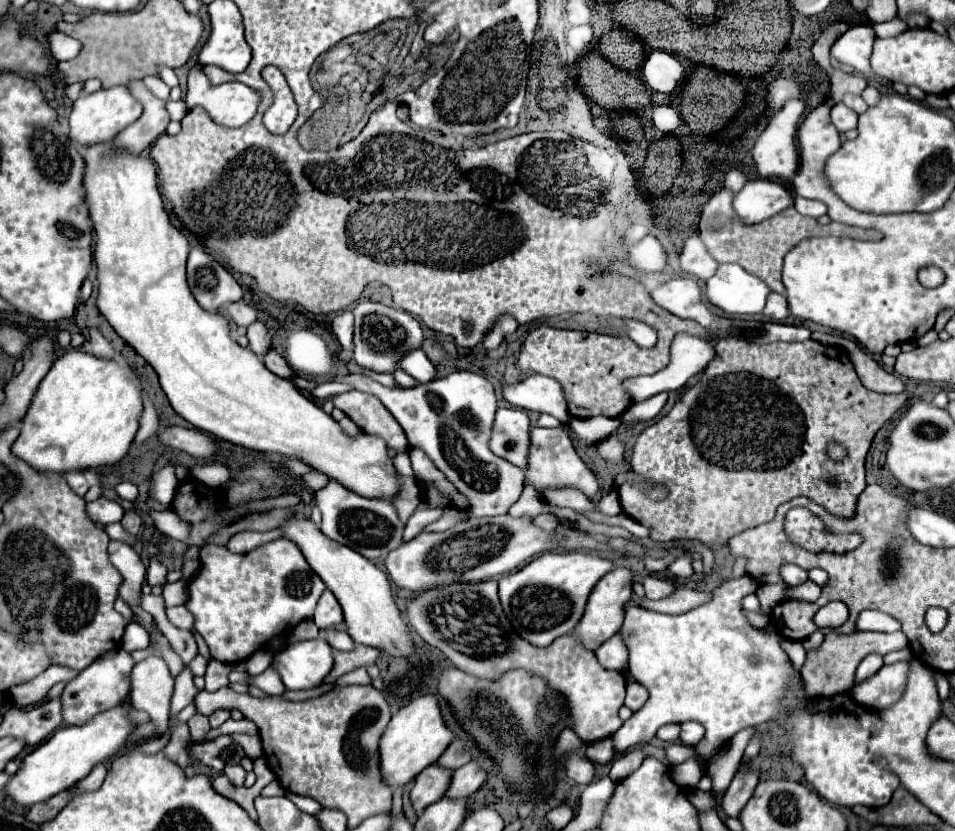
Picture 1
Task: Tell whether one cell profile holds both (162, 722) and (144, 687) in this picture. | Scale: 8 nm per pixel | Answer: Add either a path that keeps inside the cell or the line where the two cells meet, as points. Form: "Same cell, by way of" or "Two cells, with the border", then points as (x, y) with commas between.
Same cell, by way of (151, 705)

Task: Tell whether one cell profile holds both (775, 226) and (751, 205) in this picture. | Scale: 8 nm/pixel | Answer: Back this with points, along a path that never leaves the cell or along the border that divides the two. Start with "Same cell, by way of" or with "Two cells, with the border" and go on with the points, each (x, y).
Two cells, with the border (733, 192), (733, 212), (735, 212), (738, 219), (744, 225), (761, 223), (770, 217), (776, 216), (780, 211), (787, 209)

